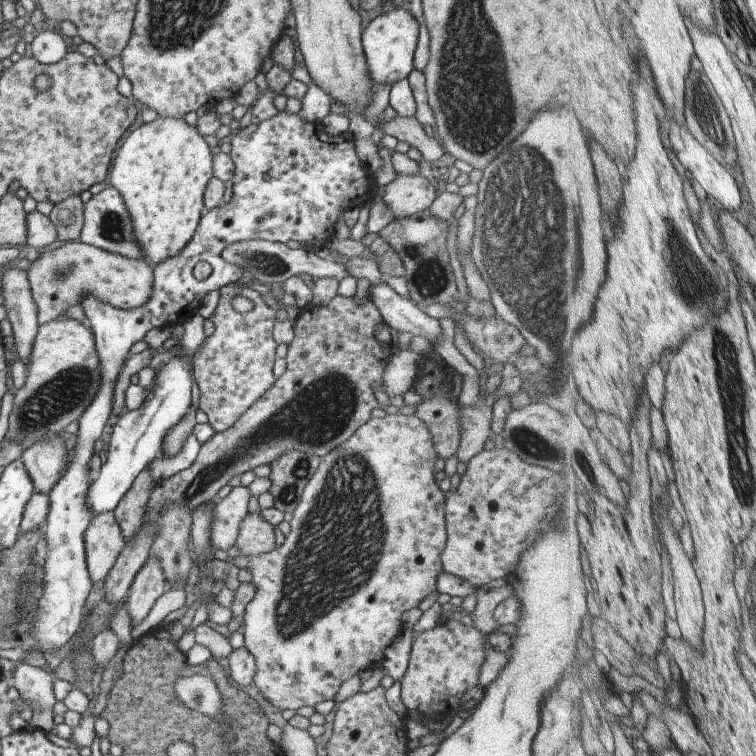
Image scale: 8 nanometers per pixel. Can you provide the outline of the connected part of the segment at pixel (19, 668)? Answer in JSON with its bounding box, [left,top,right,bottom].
[11,663,55,733]

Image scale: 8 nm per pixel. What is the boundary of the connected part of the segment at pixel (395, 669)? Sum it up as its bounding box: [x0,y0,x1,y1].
[382,628,414,681]

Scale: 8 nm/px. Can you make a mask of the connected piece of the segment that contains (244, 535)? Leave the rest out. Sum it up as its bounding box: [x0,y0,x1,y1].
[233,512,275,556]

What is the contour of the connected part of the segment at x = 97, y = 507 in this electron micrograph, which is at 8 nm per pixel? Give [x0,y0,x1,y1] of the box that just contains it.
[85,313,206,516]

